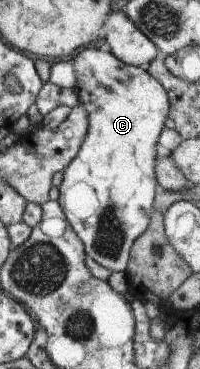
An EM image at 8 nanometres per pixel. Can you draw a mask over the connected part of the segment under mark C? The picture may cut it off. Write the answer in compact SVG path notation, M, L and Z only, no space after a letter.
M82 48L70 61L77 75L79 101L90 114L90 127L86 141L73 163L65 168L63 180L58 187L59 205L65 211L67 221L82 238L86 255L109 271L126 271L129 249L135 240L150 227L149 217L153 211L153 199L157 191L155 181L155 145L162 135L169 111L169 91L144 67L135 67L115 57L111 52L97 48Z

